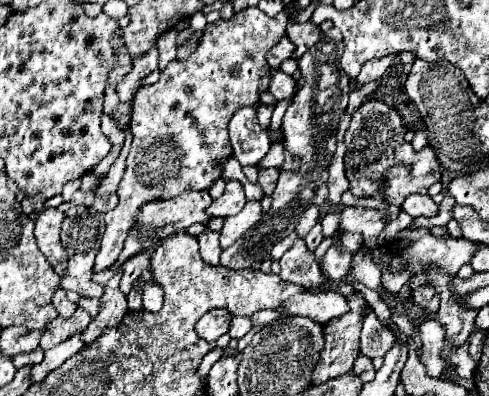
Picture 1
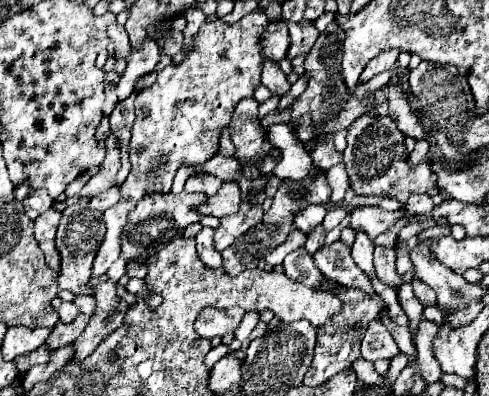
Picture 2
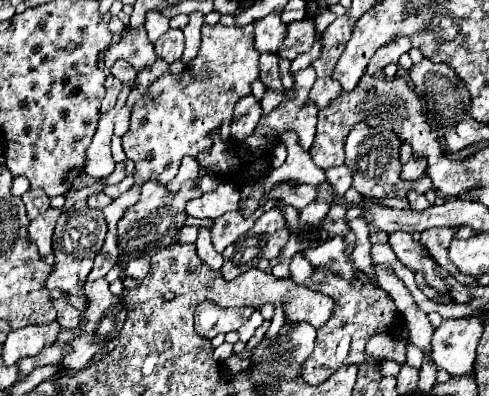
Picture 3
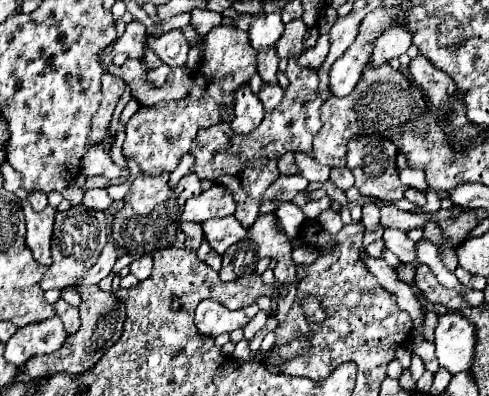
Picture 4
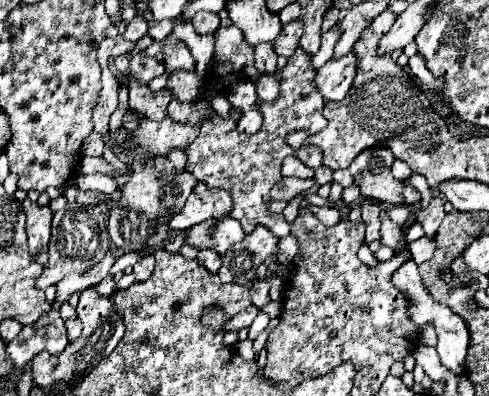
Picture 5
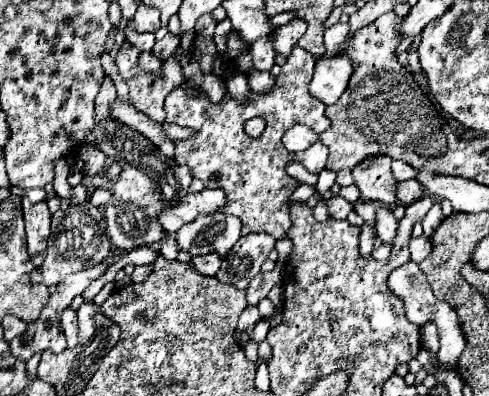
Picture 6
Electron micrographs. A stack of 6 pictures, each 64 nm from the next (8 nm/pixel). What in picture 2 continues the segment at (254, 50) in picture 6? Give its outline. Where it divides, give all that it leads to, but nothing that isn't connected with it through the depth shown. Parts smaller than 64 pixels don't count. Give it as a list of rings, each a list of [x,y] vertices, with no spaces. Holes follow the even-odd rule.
[[[264,56],[264,70],[262,70],[262,78],[260,80],[276,96],[284,96],[290,90],[286,74],[280,70],[280,66],[274,60],[268,60],[266,56]]]

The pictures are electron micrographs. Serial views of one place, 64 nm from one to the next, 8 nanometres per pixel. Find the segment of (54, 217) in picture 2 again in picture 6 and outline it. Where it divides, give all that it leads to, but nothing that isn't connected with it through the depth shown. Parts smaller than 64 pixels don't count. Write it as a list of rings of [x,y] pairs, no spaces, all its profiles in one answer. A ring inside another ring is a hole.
[[[22,198],[22,212],[26,224],[26,248],[32,262],[38,266],[44,262],[46,242],[50,236],[50,212],[46,202],[32,204],[28,198]]]

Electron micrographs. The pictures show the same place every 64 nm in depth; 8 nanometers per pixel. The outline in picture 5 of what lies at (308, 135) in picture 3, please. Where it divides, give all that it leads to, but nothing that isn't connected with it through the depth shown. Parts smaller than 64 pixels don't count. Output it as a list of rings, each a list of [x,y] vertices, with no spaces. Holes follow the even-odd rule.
[[[300,47],[296,48],[296,52],[288,58],[286,66],[282,68],[278,98],[272,104],[264,104],[262,100],[258,100],[258,108],[264,116],[264,126],[254,136],[240,134],[236,130],[236,124],[242,116],[242,112],[238,108],[232,108],[228,118],[218,116],[212,110],[212,106],[204,100],[180,102],[180,100],[172,98],[166,108],[166,112],[172,120],[190,122],[190,124],[196,124],[198,120],[202,120],[198,138],[186,148],[186,168],[194,174],[196,180],[204,182],[208,188],[218,186],[218,188],[224,188],[230,192],[230,196],[232,196],[230,216],[242,224],[244,232],[252,232],[252,228],[262,224],[278,238],[288,236],[290,224],[286,222],[284,214],[272,214],[268,210],[268,204],[272,202],[270,190],[276,182],[282,180],[282,174],[280,174],[282,160],[286,156],[296,156],[312,170],[318,170],[322,166],[322,150],[320,148],[306,146],[306,148],[294,150],[284,142],[284,138],[290,130],[306,130],[306,132],[314,134],[314,132],[320,132],[322,128],[326,128],[326,124],[328,124],[328,120],[322,114],[324,100],[316,92],[316,88],[312,88],[314,76],[316,76],[316,70],[310,62],[310,54],[304,52]]]

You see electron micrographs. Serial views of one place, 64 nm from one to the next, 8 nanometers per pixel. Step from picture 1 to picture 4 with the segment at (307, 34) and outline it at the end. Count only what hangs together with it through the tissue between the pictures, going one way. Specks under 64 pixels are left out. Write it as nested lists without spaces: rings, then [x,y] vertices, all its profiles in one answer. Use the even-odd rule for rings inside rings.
[[[292,20],[286,24],[284,28],[284,34],[280,36],[280,40],[276,42],[276,52],[280,58],[290,58],[290,56],[296,56],[304,50],[302,46],[302,38],[306,36],[306,28],[304,28],[304,22],[302,20]]]

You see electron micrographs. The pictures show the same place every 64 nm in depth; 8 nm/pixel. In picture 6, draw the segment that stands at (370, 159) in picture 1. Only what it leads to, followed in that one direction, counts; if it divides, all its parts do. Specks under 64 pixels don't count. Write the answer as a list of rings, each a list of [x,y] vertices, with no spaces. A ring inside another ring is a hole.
[[[374,156],[372,160],[364,160],[352,170],[354,184],[360,190],[362,200],[394,204],[396,202],[396,180],[390,170],[388,156]]]

